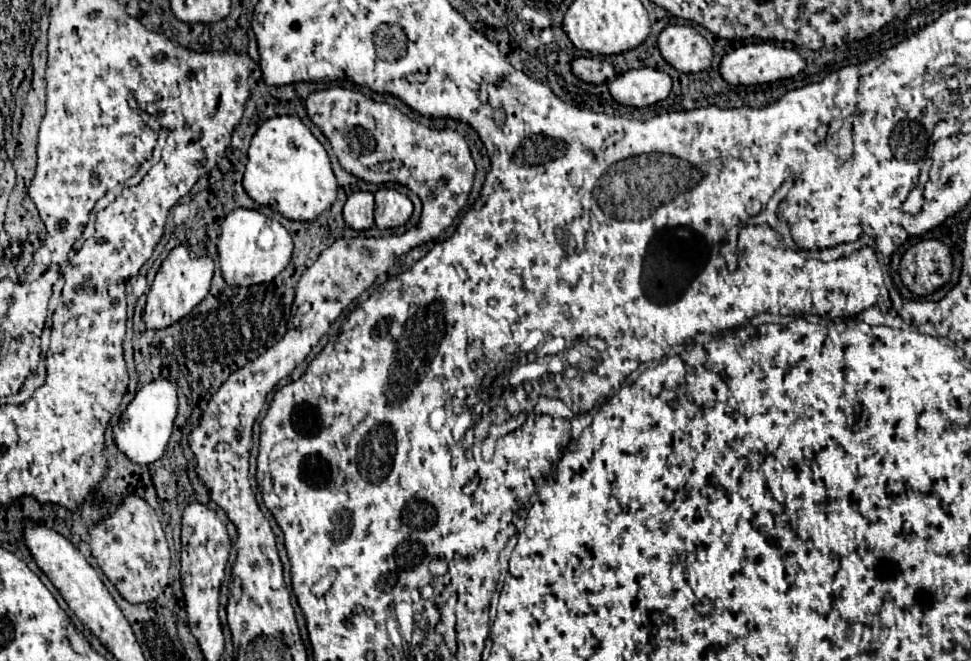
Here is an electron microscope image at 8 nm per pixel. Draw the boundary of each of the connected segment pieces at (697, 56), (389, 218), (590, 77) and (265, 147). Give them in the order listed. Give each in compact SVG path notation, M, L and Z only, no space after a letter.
M666 26L658 36L662 58L678 72L702 72L712 62L712 48L692 26Z
M380 188L376 194L374 218L378 228L396 228L410 220L412 216L412 202L408 196L400 194L394 188Z
M574 58L572 64L572 74L576 78L580 78L582 82L588 84L602 84L602 82L610 82L616 74L614 74L614 66L606 60L598 60L598 58Z
M276 116L266 120L252 136L244 172L244 190L254 202L278 210L288 220L310 222L316 220L322 212L330 210L332 202L336 200L336 176L332 172L332 164L324 146L312 136L306 124L296 116Z

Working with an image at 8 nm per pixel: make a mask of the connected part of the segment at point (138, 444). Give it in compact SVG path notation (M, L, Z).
M154 380L150 384L144 384L136 392L132 402L124 410L124 414L120 416L118 428L114 428L114 442L118 444L118 450L122 454L126 454L126 458L134 464L148 466L148 464L156 462L166 450L166 444L168 444L172 428L174 428L176 412L178 412L178 394L176 394L176 386L172 382Z

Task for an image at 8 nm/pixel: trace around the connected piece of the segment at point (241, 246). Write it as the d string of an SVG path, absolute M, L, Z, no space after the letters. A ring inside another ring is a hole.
M236 208L222 220L218 236L218 260L226 284L254 286L272 282L286 268L290 256L292 256L292 236L280 222L270 220L258 210Z

